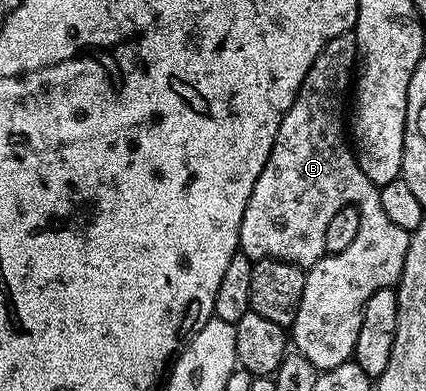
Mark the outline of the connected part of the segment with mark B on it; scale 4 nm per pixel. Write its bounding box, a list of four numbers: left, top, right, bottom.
[239,31,409,372]

